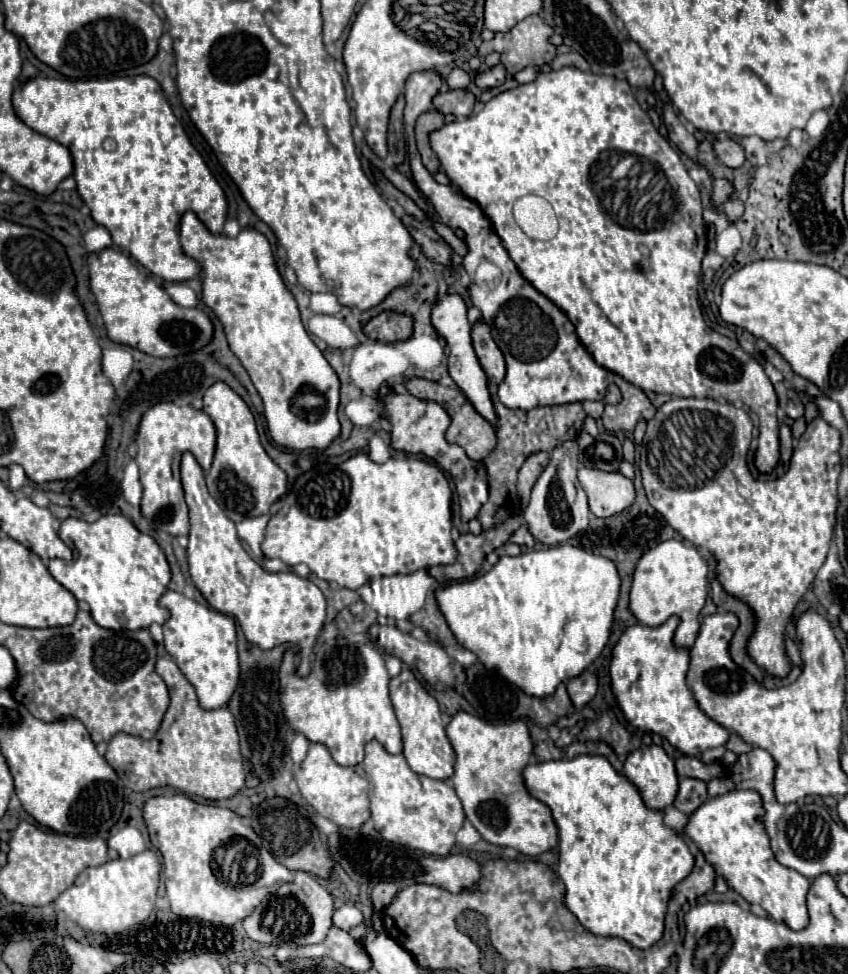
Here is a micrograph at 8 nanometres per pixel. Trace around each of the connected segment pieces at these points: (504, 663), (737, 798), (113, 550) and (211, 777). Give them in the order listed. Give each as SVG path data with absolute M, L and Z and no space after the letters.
M563 544L519 556L501 556L489 572L437 588L435 598L453 636L463 648L475 652L483 666L499 672L525 694L545 698L563 680L579 676L607 644L619 598L619 574L611 560Z
M731 790L723 796L715 796L715 798L709 798L707 802L703 802L689 816L681 834L685 834L703 852L705 860L715 868L715 872L719 876L723 876L727 880L729 888L733 888L737 894L741 894L749 904L759 904L773 920L785 922L793 930L801 930L809 922L809 914L807 914L807 906L805 906L809 880L805 876L801 876L797 870L785 868L775 860L775 856L769 848L769 838L767 838L763 826L757 822L757 816L761 816L761 814L763 814L763 806L761 806L761 798L757 792Z
M107 514L95 522L87 522L81 518L67 518L61 522L59 536L65 544L71 546L75 556L71 562L49 560L49 572L77 600L83 600L89 604L91 616L101 628L141 630L141 628L151 626L153 622L163 624L169 618L167 610L163 610L159 606L159 598L167 590L167 584L171 580L171 570L169 570L167 558L165 558L163 550L159 548L159 544L149 534L143 534L135 528L131 518L127 518L123 514Z
M157 658L155 672L167 684L171 698L167 718L161 722L157 736L143 740L119 732L109 740L105 760L119 774L121 782L133 792L173 786L185 794L197 794L207 800L231 798L245 784L239 736L235 720L231 720L231 712L227 708L203 710L197 702L193 686L171 658Z

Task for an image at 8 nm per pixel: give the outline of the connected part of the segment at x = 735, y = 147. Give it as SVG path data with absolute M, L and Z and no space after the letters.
M721 138L715 142L715 152L717 152L717 158L729 166L729 168L739 168L747 162L747 156L745 156L745 148L731 140L731 138Z

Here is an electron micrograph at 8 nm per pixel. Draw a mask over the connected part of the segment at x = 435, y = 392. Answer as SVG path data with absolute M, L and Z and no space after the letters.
M409 378L405 382L405 388L415 394L417 398L427 398L427 400L433 400L433 402L439 402L451 416L451 426L447 430L447 442L449 444L457 444L461 446L467 456L471 460L483 460L497 444L497 438L495 438L495 428L481 416L475 412L475 408L471 406L471 402L467 402L467 398L457 390L457 388L447 388L447 386L441 386L437 382L431 382L431 380L425 380L425 378Z

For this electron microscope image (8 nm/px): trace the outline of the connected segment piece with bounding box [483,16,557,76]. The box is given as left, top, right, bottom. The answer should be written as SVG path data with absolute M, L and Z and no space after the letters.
M527 16L511 30L495 34L495 38L489 40L483 50L487 46L491 50L499 50L501 64L511 76L515 76L525 66L543 66L555 58L557 50L553 44L549 44L551 34L553 28L547 26L539 16Z

